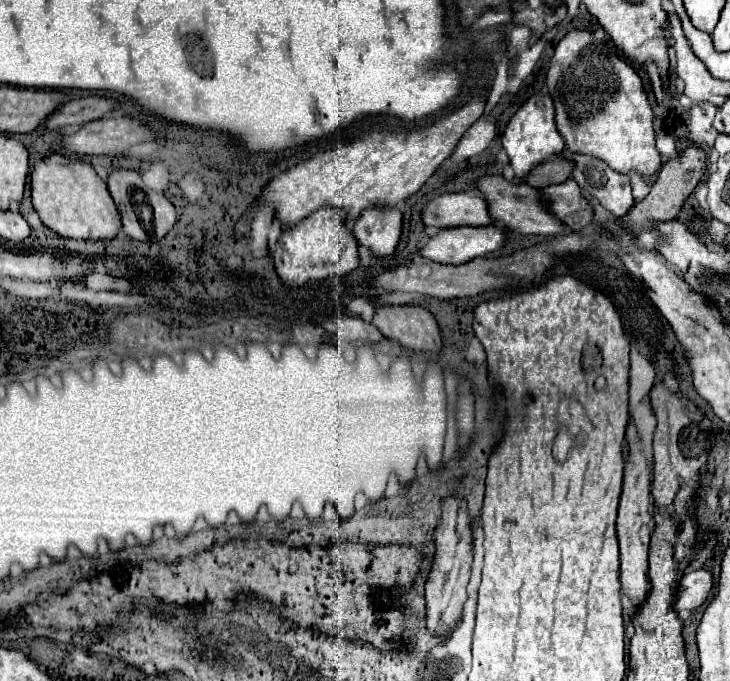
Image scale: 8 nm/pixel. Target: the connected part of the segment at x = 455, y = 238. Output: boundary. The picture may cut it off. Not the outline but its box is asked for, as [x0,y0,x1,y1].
[420,225,506,265]

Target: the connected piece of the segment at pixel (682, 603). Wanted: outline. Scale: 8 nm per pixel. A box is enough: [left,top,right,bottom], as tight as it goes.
[674,569,714,613]

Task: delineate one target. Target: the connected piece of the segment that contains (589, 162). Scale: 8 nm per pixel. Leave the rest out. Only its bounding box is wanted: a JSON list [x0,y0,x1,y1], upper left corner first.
[558,149,634,217]

